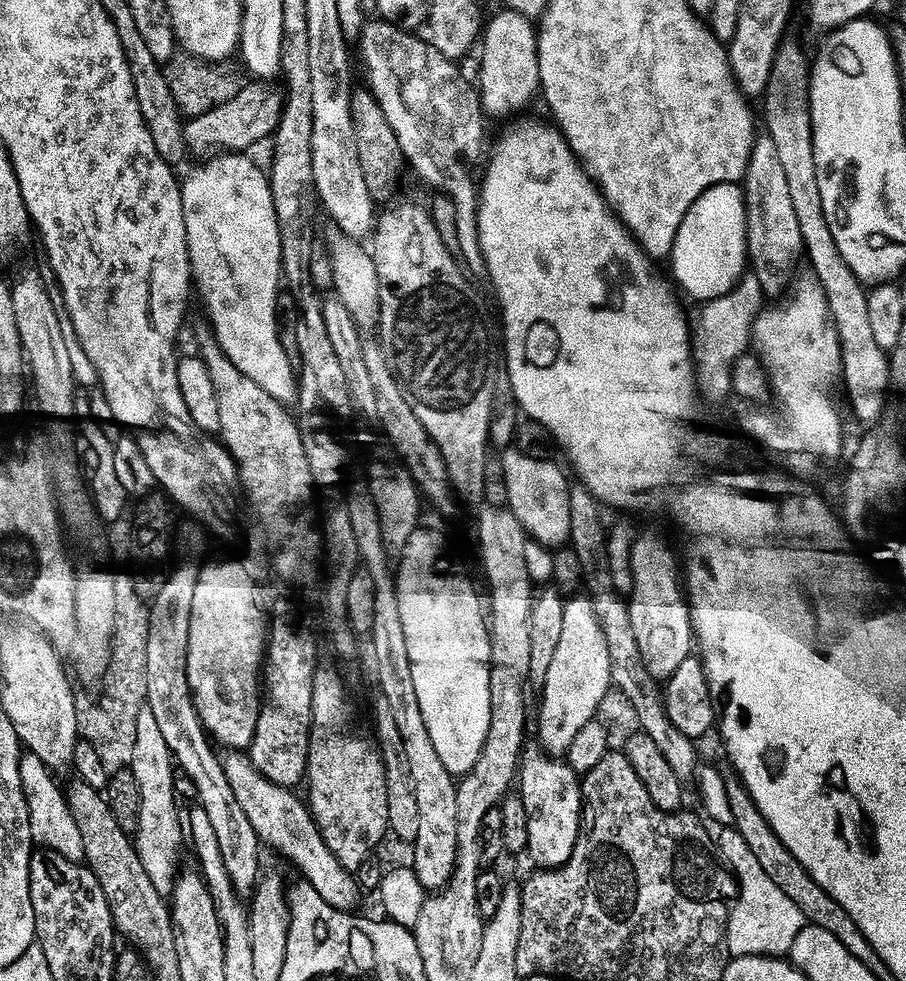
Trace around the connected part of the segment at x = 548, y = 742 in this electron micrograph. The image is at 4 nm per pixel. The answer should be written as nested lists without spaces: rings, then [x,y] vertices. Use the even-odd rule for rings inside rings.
[[[576,594],[564,603],[562,639],[554,650],[550,670],[546,670],[540,692],[540,713],[536,716],[538,743],[549,756],[563,757],[578,730],[597,719],[600,703],[613,687],[610,678],[610,650],[602,638],[602,626],[594,614],[594,606],[587,595]]]

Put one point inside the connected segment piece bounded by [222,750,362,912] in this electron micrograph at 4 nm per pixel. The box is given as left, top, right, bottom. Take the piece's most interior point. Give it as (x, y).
(280, 819)

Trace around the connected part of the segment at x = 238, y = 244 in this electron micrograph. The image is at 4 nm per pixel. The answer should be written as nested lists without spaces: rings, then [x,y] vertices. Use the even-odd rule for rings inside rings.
[[[231,151],[221,153],[219,156],[212,156],[200,162],[200,166],[196,167],[180,184],[182,210],[184,214],[184,226],[187,238],[187,252],[191,270],[191,279],[198,290],[206,308],[208,318],[212,328],[212,335],[219,342],[223,353],[230,358],[230,362],[241,370],[244,377],[248,377],[258,383],[262,390],[266,390],[280,404],[292,406],[297,403],[298,398],[298,376],[294,369],[293,359],[285,352],[285,348],[281,344],[279,332],[279,320],[276,319],[276,302],[280,295],[278,289],[282,282],[282,256],[281,256],[281,240],[279,236],[277,218],[272,200],[270,181],[267,173],[250,158],[248,154],[239,151]]]

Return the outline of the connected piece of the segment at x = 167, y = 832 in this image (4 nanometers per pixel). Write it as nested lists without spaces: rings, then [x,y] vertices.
[[[147,704],[138,712],[136,719],[136,739],[129,768],[140,788],[139,820],[134,833],[136,852],[143,868],[150,875],[154,888],[161,894],[166,894],[175,883],[176,848],[180,844],[182,822],[181,819],[180,822],[178,820],[174,800],[174,761],[166,740],[159,731],[158,722]]]

